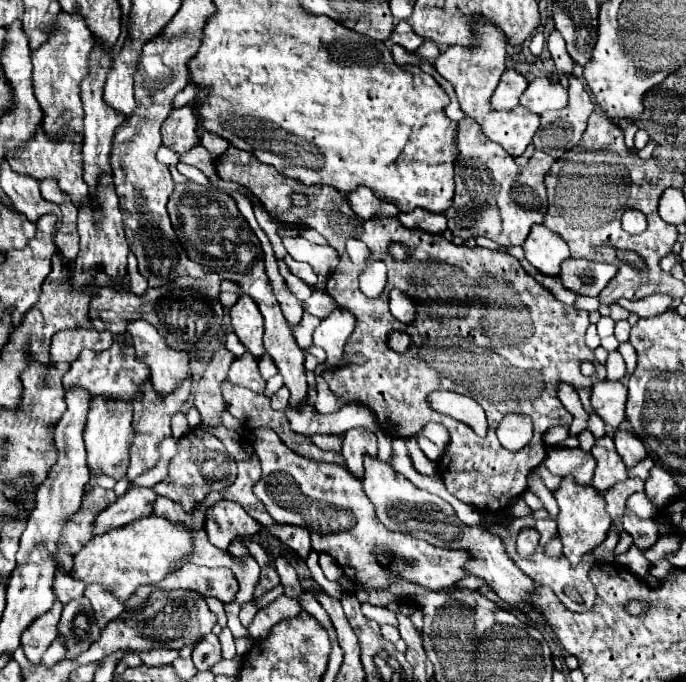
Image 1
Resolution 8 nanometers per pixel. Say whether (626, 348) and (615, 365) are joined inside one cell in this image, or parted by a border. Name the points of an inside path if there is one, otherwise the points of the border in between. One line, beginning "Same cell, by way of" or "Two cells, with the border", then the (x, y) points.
Two cells, with the border (618, 350), (622, 354), (623, 359), (625, 361), (627, 377)

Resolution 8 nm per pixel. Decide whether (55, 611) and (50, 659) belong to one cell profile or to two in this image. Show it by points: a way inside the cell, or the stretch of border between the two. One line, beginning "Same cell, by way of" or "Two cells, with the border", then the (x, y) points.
Two cells, with the border (41, 662), (41, 659), (43, 658), (45, 651), (47, 651), (47, 649), (51, 646), (51, 643), (53, 643), (53, 641), (58, 636), (60, 636)

